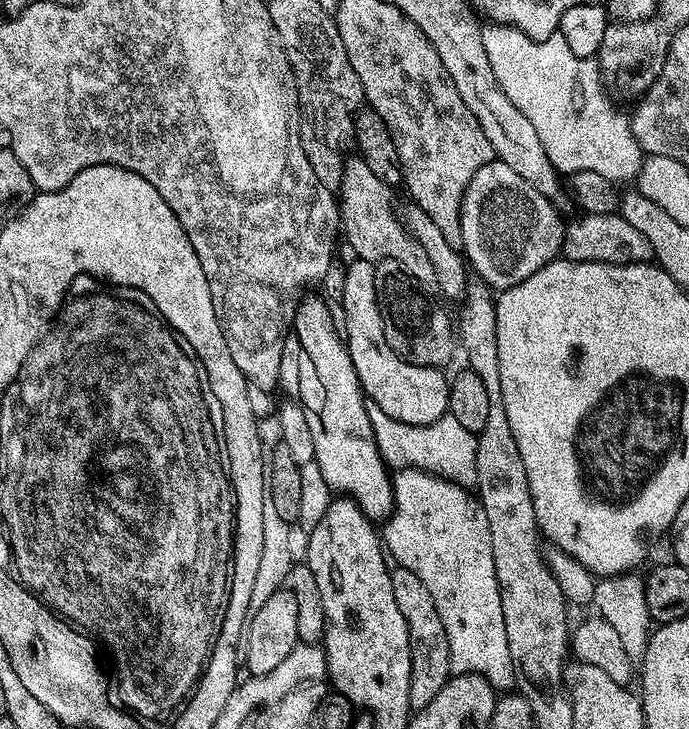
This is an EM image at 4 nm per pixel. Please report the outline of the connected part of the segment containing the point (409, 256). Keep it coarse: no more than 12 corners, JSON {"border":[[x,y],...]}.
{"border":[[359,154],[338,185],[342,236],[361,260],[393,260],[419,284],[434,262],[393,189]]}

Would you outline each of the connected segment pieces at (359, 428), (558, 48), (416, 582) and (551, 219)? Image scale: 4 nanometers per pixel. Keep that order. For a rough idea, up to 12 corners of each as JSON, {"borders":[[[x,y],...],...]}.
{"borders":[[[309,295],[279,387],[306,410],[316,465],[373,522],[392,515],[348,345]],[[480,33],[561,173],[635,181],[646,153],[595,59]],[[391,569],[410,634],[408,707],[430,706],[448,677],[450,638],[422,578]],[[493,159],[468,183],[463,255],[512,288],[561,255],[565,221]]]}

